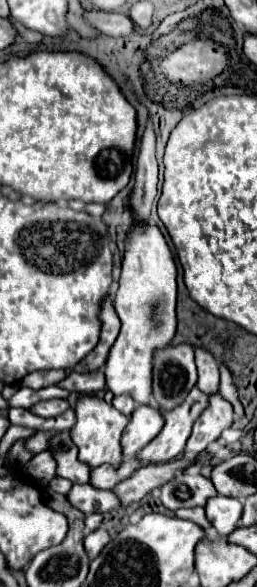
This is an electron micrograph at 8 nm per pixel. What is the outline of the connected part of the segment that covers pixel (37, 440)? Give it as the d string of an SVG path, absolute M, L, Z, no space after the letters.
M39 431L37 435L27 439L27 445L31 445L35 453L41 453L43 449L47 449L47 443L49 443L51 435L53 435L53 431Z

